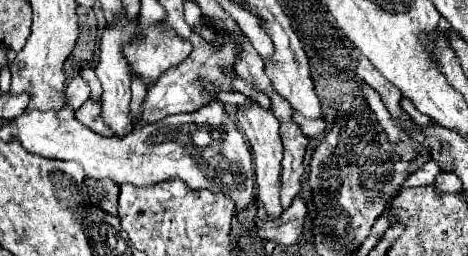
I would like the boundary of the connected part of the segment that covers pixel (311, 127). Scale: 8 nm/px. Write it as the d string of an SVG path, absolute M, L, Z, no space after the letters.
M293 112L293 120L299 124L301 130L305 130L305 134L311 138L311 140L319 140L325 132L325 122L319 118L319 120L305 120L305 116Z

